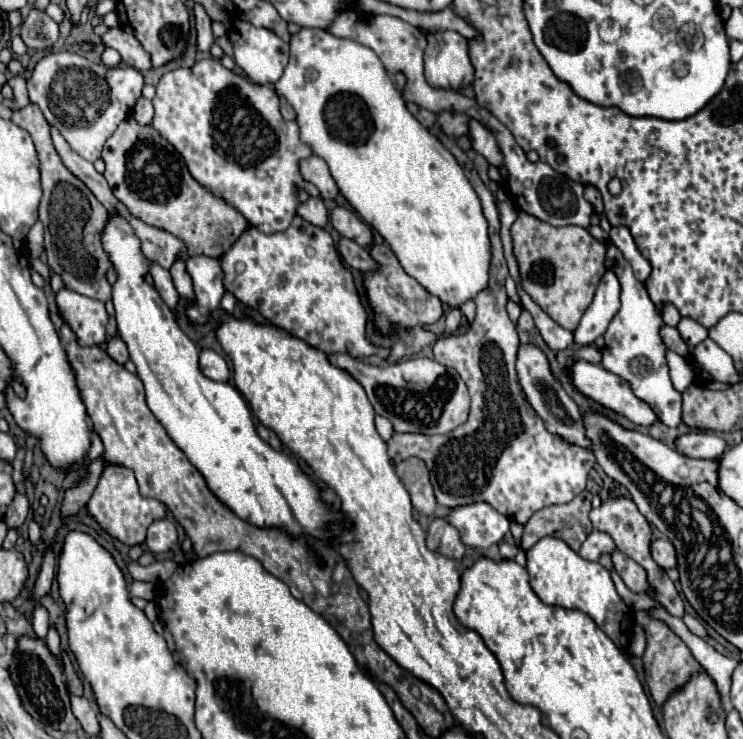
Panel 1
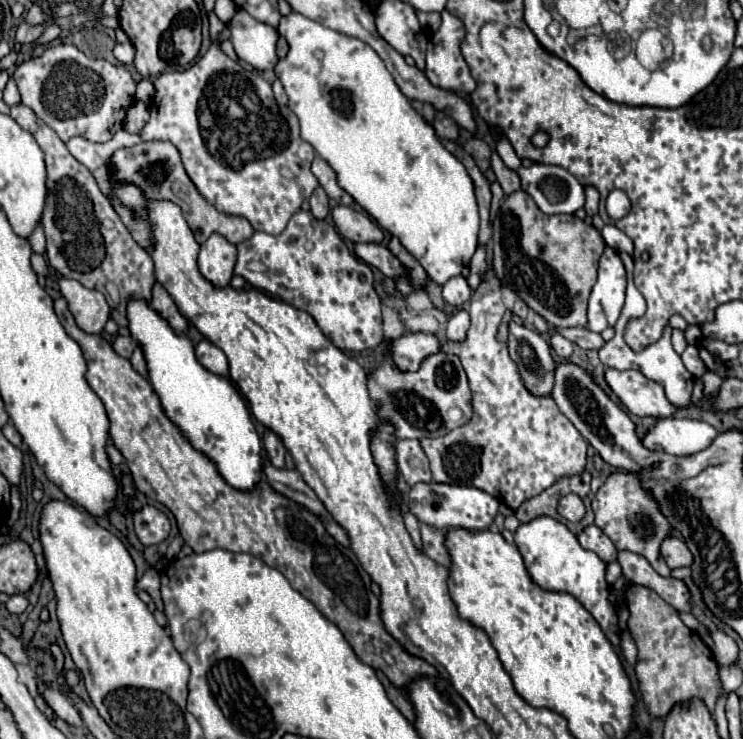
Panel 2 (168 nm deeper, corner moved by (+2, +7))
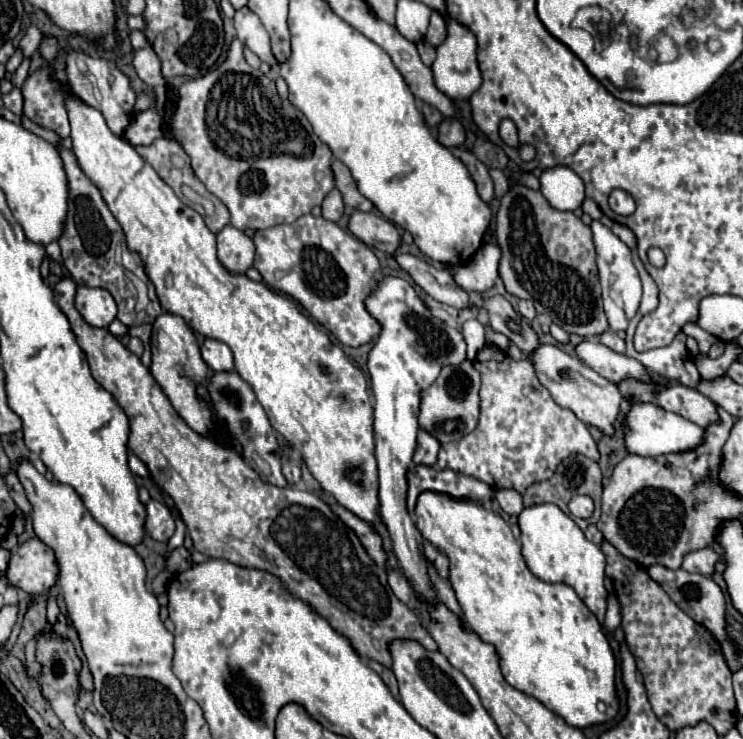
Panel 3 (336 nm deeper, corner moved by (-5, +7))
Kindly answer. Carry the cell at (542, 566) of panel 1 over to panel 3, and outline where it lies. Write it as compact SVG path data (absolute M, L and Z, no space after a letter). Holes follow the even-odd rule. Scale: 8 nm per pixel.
M552 503L526 507L518 515L518 525L522 531L522 537L520 537L522 555L524 555L528 569L546 583L570 585L578 593L578 597L586 603L586 607L604 625L608 591L604 587L606 557L604 557L602 549L598 545L594 545L592 541L588 541L584 537L584 533L580 531L580 527Z

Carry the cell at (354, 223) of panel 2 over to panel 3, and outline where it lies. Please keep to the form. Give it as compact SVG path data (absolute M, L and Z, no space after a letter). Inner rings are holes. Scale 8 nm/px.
M354 211L348 219L348 229L368 247L374 247L390 255L400 245L400 233L396 225L392 225L388 219L384 219L378 213Z

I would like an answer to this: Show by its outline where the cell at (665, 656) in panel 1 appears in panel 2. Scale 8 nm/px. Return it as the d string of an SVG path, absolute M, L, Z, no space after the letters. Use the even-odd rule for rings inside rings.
M629 585L627 609L629 633L639 649L635 673L649 715L653 719L663 719L677 703L683 705L693 697L699 697L705 703L705 707L713 713L715 701L723 693L719 667L713 657L713 651L701 641L701 637L695 631L691 635L691 629L679 619L679 613L649 587Z

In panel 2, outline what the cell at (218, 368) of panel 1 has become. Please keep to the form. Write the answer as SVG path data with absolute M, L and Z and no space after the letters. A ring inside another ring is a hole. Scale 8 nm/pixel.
M203 339L197 347L195 347L195 355L197 355L197 361L209 369L211 373L215 375L221 375L221 377L227 377L229 375L229 365L227 365L227 357L225 353L215 347L211 341Z

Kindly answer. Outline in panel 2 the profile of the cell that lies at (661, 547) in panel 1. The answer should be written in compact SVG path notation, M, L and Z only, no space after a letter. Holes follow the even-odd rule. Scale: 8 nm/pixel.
M669 537L669 539L663 541L661 553L663 553L663 557L665 557L665 561L671 569L689 567L693 563L693 555L687 549L687 545L681 539L675 539L675 537Z

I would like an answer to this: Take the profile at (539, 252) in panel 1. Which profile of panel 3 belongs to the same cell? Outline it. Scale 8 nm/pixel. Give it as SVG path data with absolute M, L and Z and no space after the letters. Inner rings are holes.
M516 185L500 199L496 213L496 245L500 245L500 277L506 291L534 301L538 313L568 333L592 339L608 329L602 309L592 231L572 211L556 211L540 191Z

